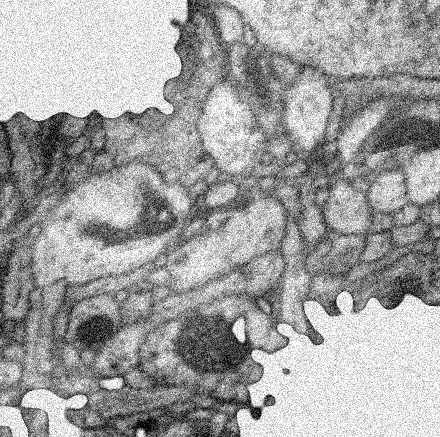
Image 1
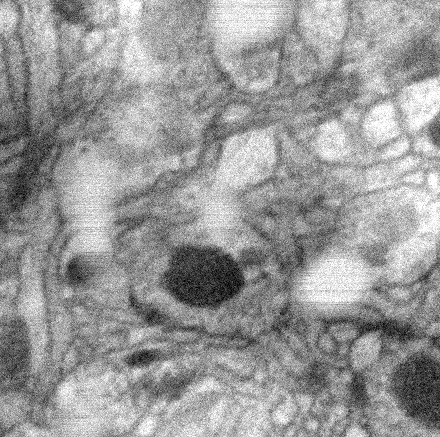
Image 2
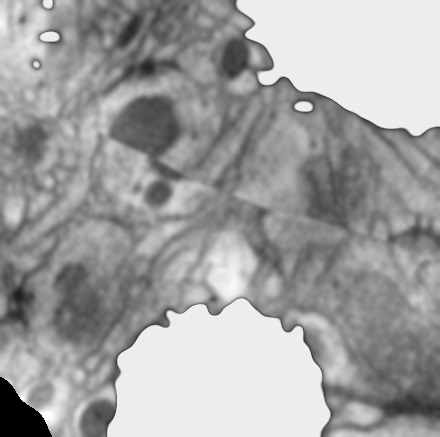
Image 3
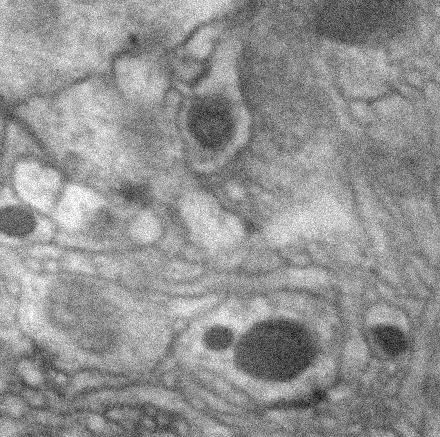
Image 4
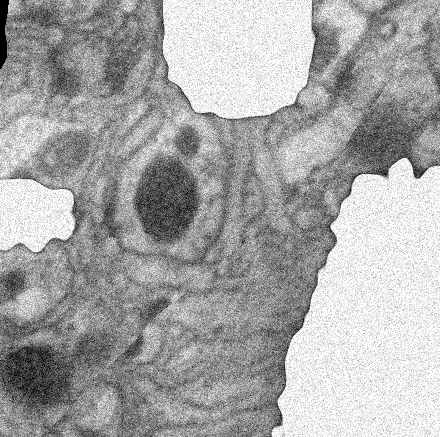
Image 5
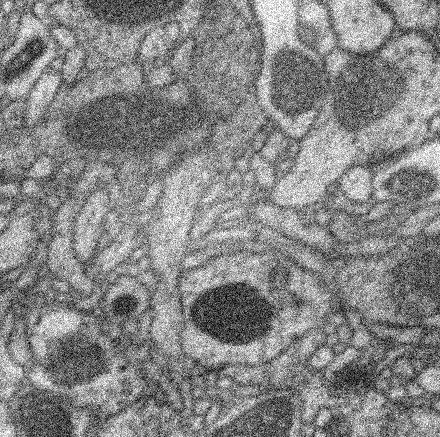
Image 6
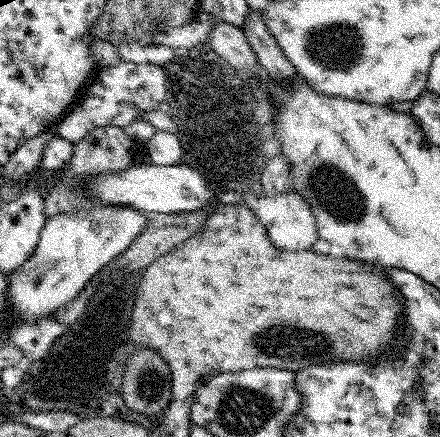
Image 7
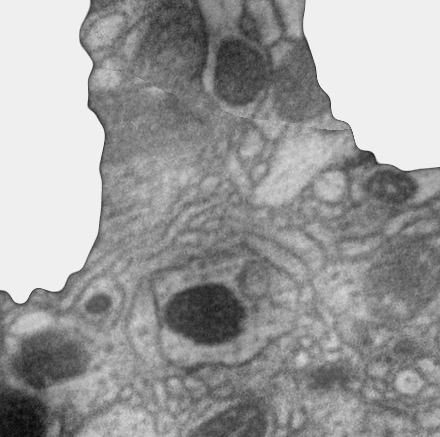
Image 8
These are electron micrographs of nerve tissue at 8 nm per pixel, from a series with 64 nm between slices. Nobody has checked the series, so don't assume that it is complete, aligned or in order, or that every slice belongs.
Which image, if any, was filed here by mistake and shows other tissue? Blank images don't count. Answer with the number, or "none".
7

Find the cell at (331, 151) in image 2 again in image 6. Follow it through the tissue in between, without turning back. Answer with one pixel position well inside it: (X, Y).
(357, 184)

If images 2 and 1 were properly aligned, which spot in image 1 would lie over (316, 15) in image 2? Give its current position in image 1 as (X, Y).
(299, 95)

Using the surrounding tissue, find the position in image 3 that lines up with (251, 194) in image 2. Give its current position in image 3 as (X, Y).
(201, 239)

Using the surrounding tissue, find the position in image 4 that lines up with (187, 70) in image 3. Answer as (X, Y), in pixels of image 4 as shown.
(345, 364)

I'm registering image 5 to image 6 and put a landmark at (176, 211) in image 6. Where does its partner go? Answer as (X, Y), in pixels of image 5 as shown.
(232, 306)

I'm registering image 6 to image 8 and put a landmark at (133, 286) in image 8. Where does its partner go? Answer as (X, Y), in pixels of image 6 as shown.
(158, 285)

